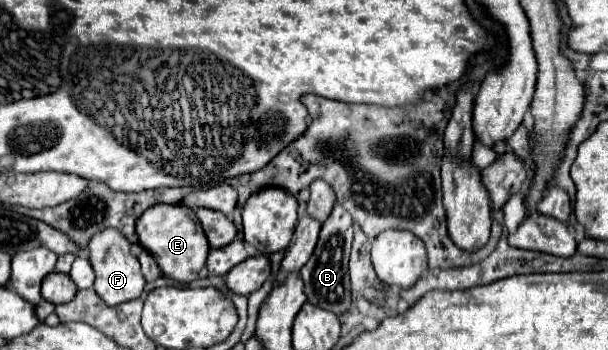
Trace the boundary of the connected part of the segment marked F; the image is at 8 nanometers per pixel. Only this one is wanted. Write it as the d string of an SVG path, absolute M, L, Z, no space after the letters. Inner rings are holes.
M111 229L99 231L99 235L91 239L91 245L87 249L89 249L89 261L97 275L95 291L107 305L121 305L125 301L133 301L143 295L145 279L141 275L139 259L133 257L131 245L127 243L127 239L123 239L123 235L119 235L119 231L111 231Z

